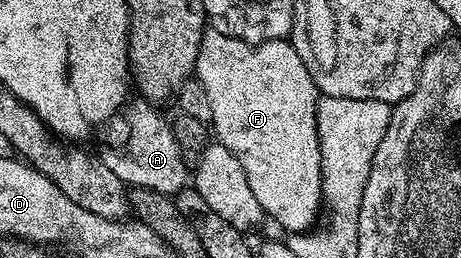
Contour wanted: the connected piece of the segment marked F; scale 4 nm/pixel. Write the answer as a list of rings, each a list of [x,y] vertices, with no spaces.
[[[208,29],[202,34],[198,56],[196,57],[196,65],[194,66],[194,75],[196,82],[202,86],[204,93],[208,93],[208,105],[212,109],[212,131],[216,134],[217,142],[223,143],[228,150],[236,157],[236,161],[240,161],[240,165],[244,169],[244,173],[248,177],[248,189],[252,189],[252,193],[256,196],[256,201],[260,201],[260,209],[267,216],[270,215],[286,230],[286,233],[301,233],[311,230],[315,226],[316,220],[319,218],[320,208],[323,206],[322,201],[322,154],[320,153],[320,141],[318,140],[318,126],[316,125],[316,109],[320,92],[316,84],[312,81],[312,77],[308,73],[308,69],[304,69],[304,61],[300,61],[300,53],[296,53],[294,44],[286,39],[273,39],[272,41],[264,41],[263,43],[245,43],[236,37],[228,37],[219,31]]]

